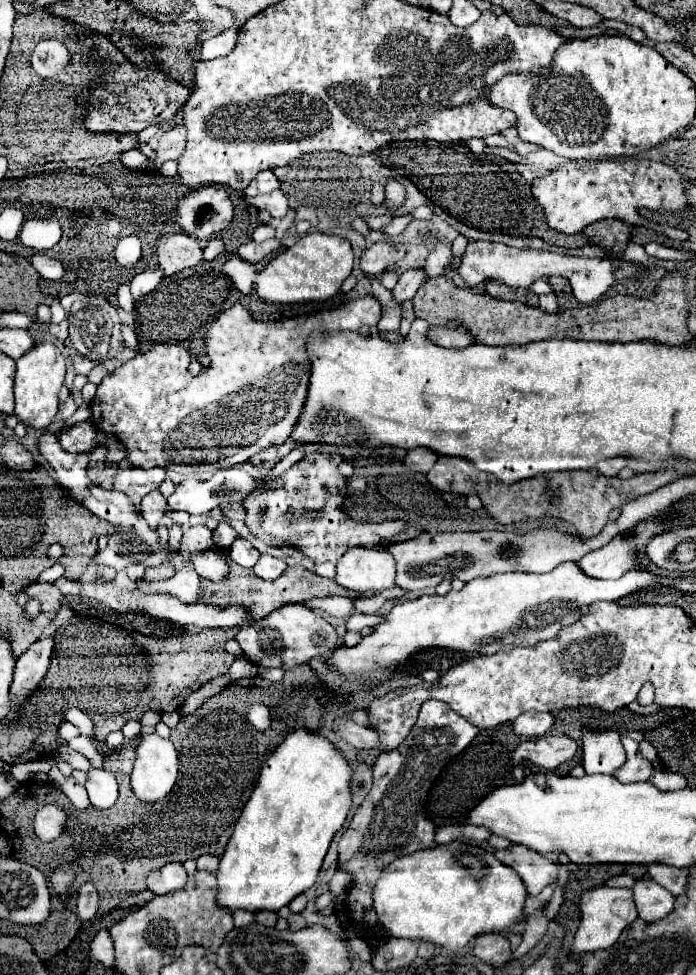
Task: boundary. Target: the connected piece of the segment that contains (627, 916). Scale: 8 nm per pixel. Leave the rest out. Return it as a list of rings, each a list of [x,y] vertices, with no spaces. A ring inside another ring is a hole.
[[[596,887],[596,889],[584,893],[580,897],[580,911],[582,911],[582,923],[576,931],[574,943],[570,947],[572,955],[594,953],[594,951],[612,947],[616,943],[616,939],[620,937],[622,929],[638,917],[636,905],[632,899],[632,891],[630,889],[612,889],[612,887]]]

